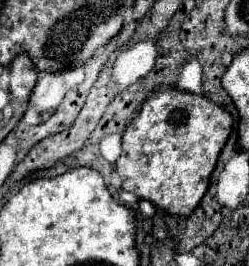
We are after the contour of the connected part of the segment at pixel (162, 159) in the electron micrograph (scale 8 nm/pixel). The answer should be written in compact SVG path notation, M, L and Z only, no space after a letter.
M175 87L167 91L155 91L151 97L145 99L141 113L127 125L123 133L123 151L115 163L119 177L125 179L123 189L135 191L137 197L153 201L159 209L167 213L189 217L209 187L209 177L215 169L221 149L229 139L231 127L233 119L227 115L227 111L215 105L205 95L179 91Z

